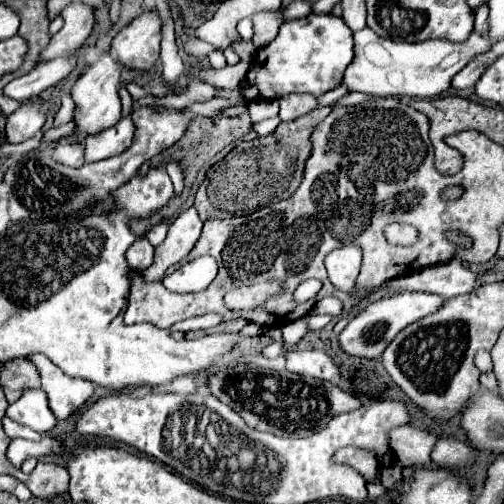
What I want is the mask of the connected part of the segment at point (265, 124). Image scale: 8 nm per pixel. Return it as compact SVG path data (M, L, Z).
M273 117L273 119L265 119L265 121L261 121L261 123L255 123L253 125L253 129L263 137L263 135L269 135L269 133L273 133L275 131L275 127L281 123L281 119L279 117Z

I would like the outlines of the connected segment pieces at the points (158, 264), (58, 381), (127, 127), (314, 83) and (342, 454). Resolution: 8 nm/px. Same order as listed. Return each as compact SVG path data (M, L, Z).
M193 206L181 213L169 225L167 239L157 247L157 257L155 257L153 265L149 269L145 269L145 273L157 275L155 279L149 279L149 281L161 281L165 269L173 263L181 261L195 247L195 243L201 235L201 227L203 227L203 221L199 219L198 212Z
M31 355L29 359L39 369L43 391L47 393L49 407L57 419L61 419L61 421L69 419L93 395L95 385L91 381L65 375L45 355Z
M121 119L115 127L105 129L101 135L89 137L85 141L85 163L109 159L111 155L119 155L127 145L133 143L135 123Z
M315 15L285 21L279 27L277 37L257 49L255 63L247 71L245 97L255 99L275 99L289 93L311 93L315 97L341 85L343 71L353 59L353 31L335 15Z
M344 447L338 450L333 456L334 463L349 465L351 469L355 469L360 473L365 480L369 483L377 483L377 477L380 479L382 466L378 465L379 462L374 457L371 451L361 449L353 449L351 447Z

